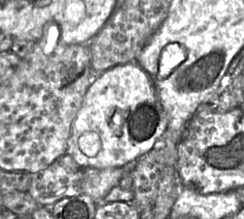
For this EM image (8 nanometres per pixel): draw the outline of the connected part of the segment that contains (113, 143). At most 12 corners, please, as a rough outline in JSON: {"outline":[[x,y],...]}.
{"outline":[[136,61],[95,75],[67,153],[122,167],[163,136],[167,115]]}

